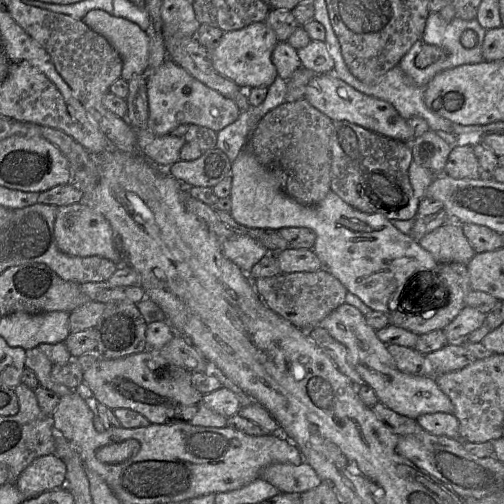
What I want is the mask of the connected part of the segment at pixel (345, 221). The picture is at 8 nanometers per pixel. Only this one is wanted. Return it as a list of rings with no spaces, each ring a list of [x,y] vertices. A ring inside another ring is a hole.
[[[246,149],[232,162],[230,176],[230,214],[238,224],[258,229],[305,227],[313,230],[316,234],[313,251],[323,267],[372,311],[388,314],[389,302],[398,287],[406,283],[410,275],[412,278],[423,276],[424,272],[433,273],[438,264],[418,241],[400,232],[386,217],[361,212],[333,191],[318,204],[299,204],[284,192],[286,174],[278,167],[262,165]]]

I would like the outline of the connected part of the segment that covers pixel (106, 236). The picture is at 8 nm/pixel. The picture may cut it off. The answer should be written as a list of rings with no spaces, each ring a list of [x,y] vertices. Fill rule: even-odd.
[[[86,203],[60,206],[54,222],[54,238],[58,248],[75,257],[100,256],[122,265],[121,252],[115,245],[114,233],[109,221]]]

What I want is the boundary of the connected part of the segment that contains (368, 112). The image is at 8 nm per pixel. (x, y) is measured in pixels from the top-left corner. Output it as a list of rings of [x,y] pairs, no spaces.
[[[334,73],[315,76],[307,85],[304,99],[333,121],[349,121],[380,135],[404,142],[410,142],[416,138],[407,120],[392,104],[356,90]]]

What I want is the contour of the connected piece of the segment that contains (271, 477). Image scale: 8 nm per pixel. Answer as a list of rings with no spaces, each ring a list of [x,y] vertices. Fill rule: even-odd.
[[[274,463],[266,466],[259,478],[278,488],[281,493],[304,493],[322,483],[311,465]]]

